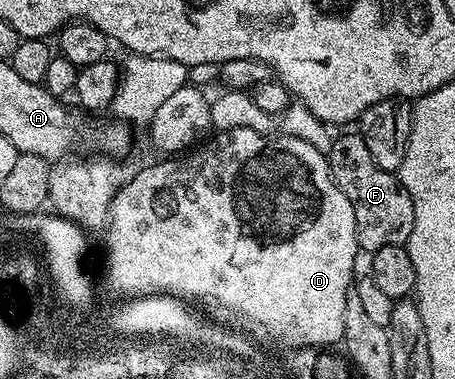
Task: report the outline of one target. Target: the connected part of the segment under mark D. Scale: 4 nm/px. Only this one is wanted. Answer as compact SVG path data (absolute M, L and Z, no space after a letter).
M231 129L217 131L213 136L215 137L210 143L202 142L196 149L180 157L165 157L161 159L162 163L153 163L150 167L143 168L138 175L136 172L128 183L121 186L120 193L111 201L109 221L103 231L106 285L119 295L117 297L172 293L185 301L198 299L199 302L206 303L217 311L226 311L227 314L234 315L246 327L245 331L252 333L258 340L274 339L277 343L286 343L289 349L301 347L329 349L333 347L332 343L340 344L343 340L343 309L347 309L347 297L351 294L351 284L355 279L353 266L357 263L359 248L355 209L351 209L351 201L347 201L347 197L343 197L343 193L335 185L329 172L327 155L319 153L314 145L294 135L282 133L265 135L252 129Z

